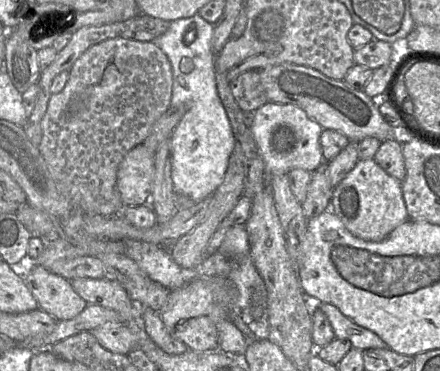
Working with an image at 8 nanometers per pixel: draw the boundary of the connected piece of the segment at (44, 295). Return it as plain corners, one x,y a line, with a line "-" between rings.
31,264
23,268
26,269
24,282
37,301
39,309
57,321
73,319
87,307
88,303
73,289
70,280
48,271
42,265

